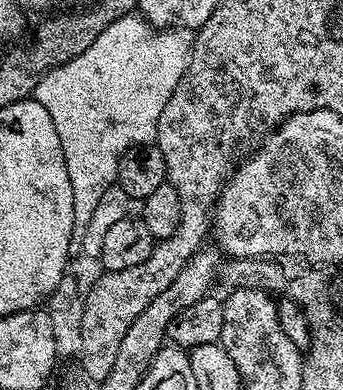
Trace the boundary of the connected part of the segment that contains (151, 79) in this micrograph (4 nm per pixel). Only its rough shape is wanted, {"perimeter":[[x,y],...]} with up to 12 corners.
{"perimeter":[[112,22],[39,79],[69,186],[71,256],[119,157],[154,144],[193,36]]}

